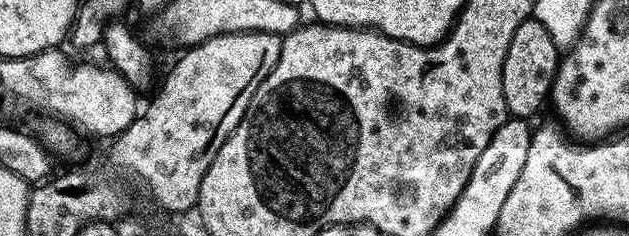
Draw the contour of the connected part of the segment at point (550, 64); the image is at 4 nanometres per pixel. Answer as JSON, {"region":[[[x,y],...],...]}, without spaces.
{"region":[[[534,18],[526,20],[513,37],[513,46],[509,46],[509,58],[505,58],[505,106],[514,119],[530,121],[544,107],[548,107],[555,78],[559,73],[561,50],[557,42],[541,22]]]}

